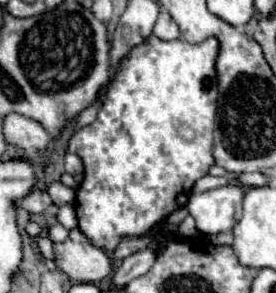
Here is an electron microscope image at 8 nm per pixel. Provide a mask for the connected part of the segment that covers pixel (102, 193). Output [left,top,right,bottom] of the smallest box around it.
[69,36,219,252]

